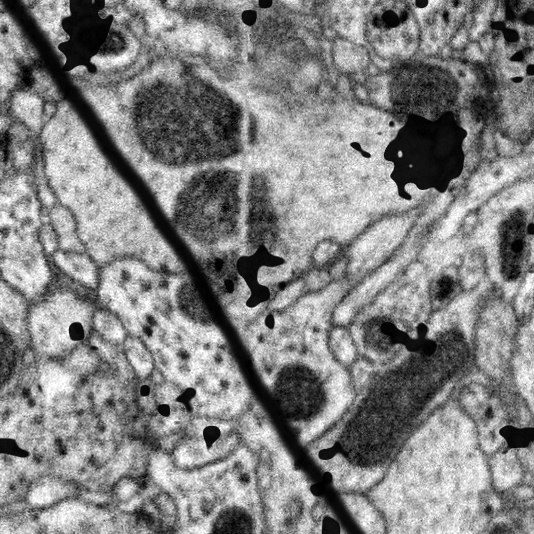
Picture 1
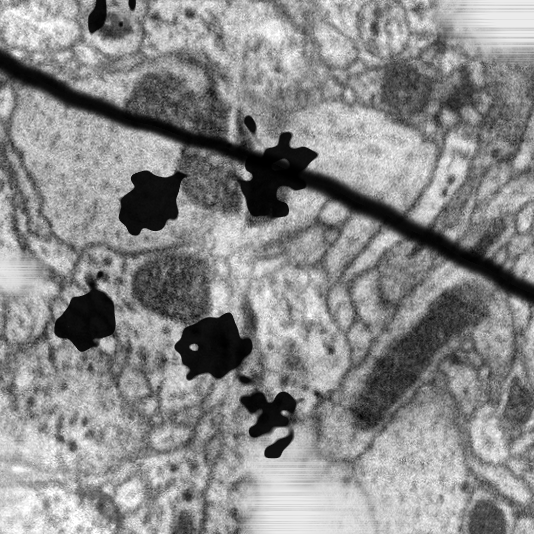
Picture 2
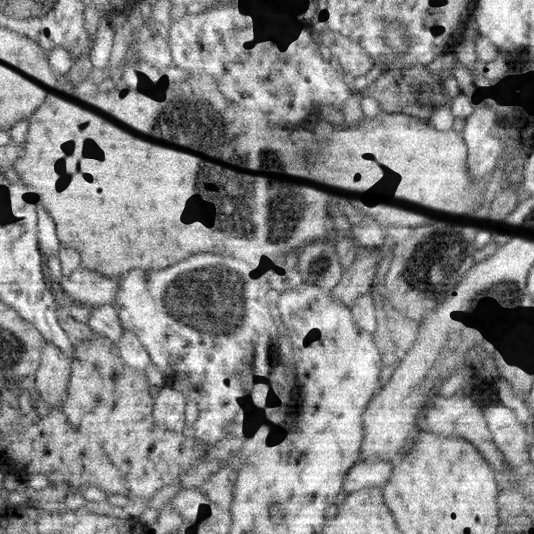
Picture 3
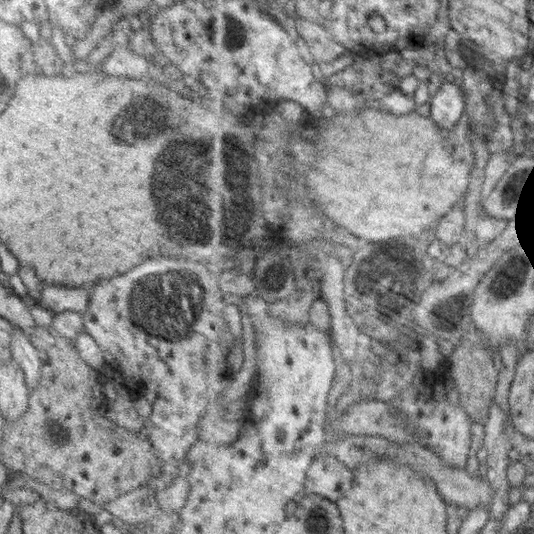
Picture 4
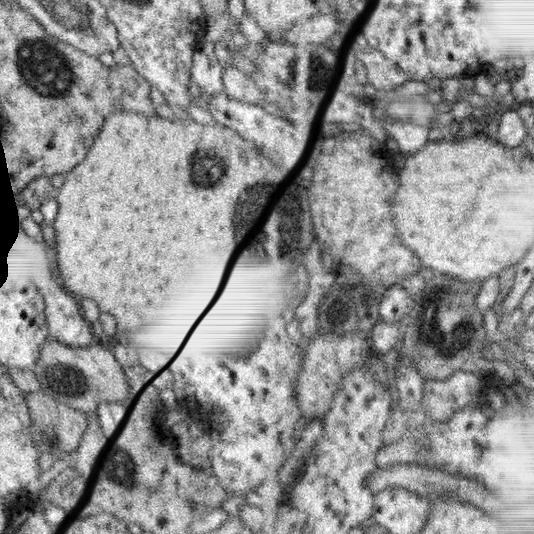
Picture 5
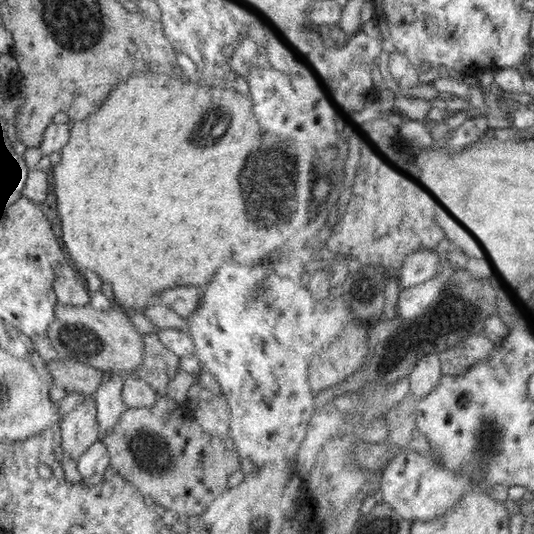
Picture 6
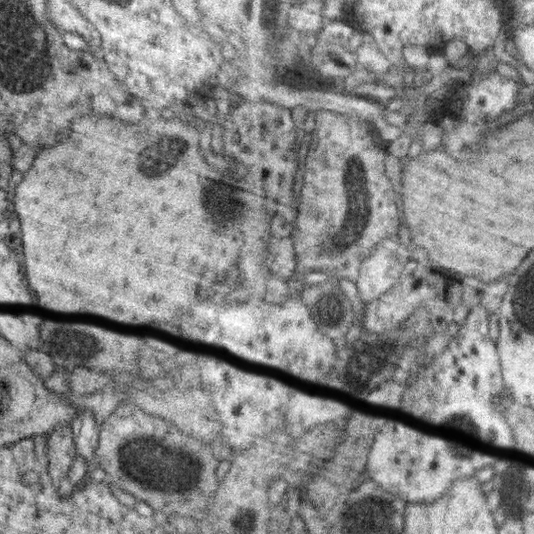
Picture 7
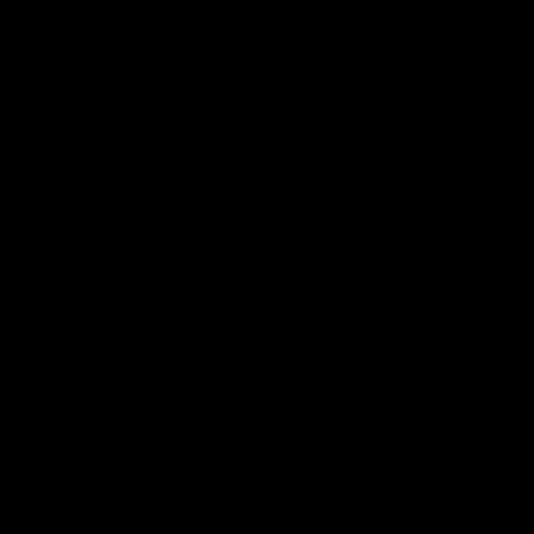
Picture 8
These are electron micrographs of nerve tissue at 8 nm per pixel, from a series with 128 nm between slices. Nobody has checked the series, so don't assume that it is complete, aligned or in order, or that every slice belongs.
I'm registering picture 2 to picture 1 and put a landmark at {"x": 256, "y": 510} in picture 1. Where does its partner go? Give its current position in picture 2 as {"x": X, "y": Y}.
{"x": 205, "y": 501}

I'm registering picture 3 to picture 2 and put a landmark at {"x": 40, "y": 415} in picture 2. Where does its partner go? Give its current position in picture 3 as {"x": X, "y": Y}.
{"x": 71, "y": 439}

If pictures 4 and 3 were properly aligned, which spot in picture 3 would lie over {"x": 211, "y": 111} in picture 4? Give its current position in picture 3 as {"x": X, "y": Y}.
{"x": 248, "y": 126}

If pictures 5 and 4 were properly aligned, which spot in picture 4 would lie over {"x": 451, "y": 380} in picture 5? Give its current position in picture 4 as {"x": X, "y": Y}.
{"x": 388, "y": 349}

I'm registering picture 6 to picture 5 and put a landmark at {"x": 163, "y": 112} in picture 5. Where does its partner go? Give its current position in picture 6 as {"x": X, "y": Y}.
{"x": 177, "y": 63}

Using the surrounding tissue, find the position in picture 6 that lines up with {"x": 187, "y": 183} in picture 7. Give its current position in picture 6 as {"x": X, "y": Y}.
{"x": 234, "y": 163}

